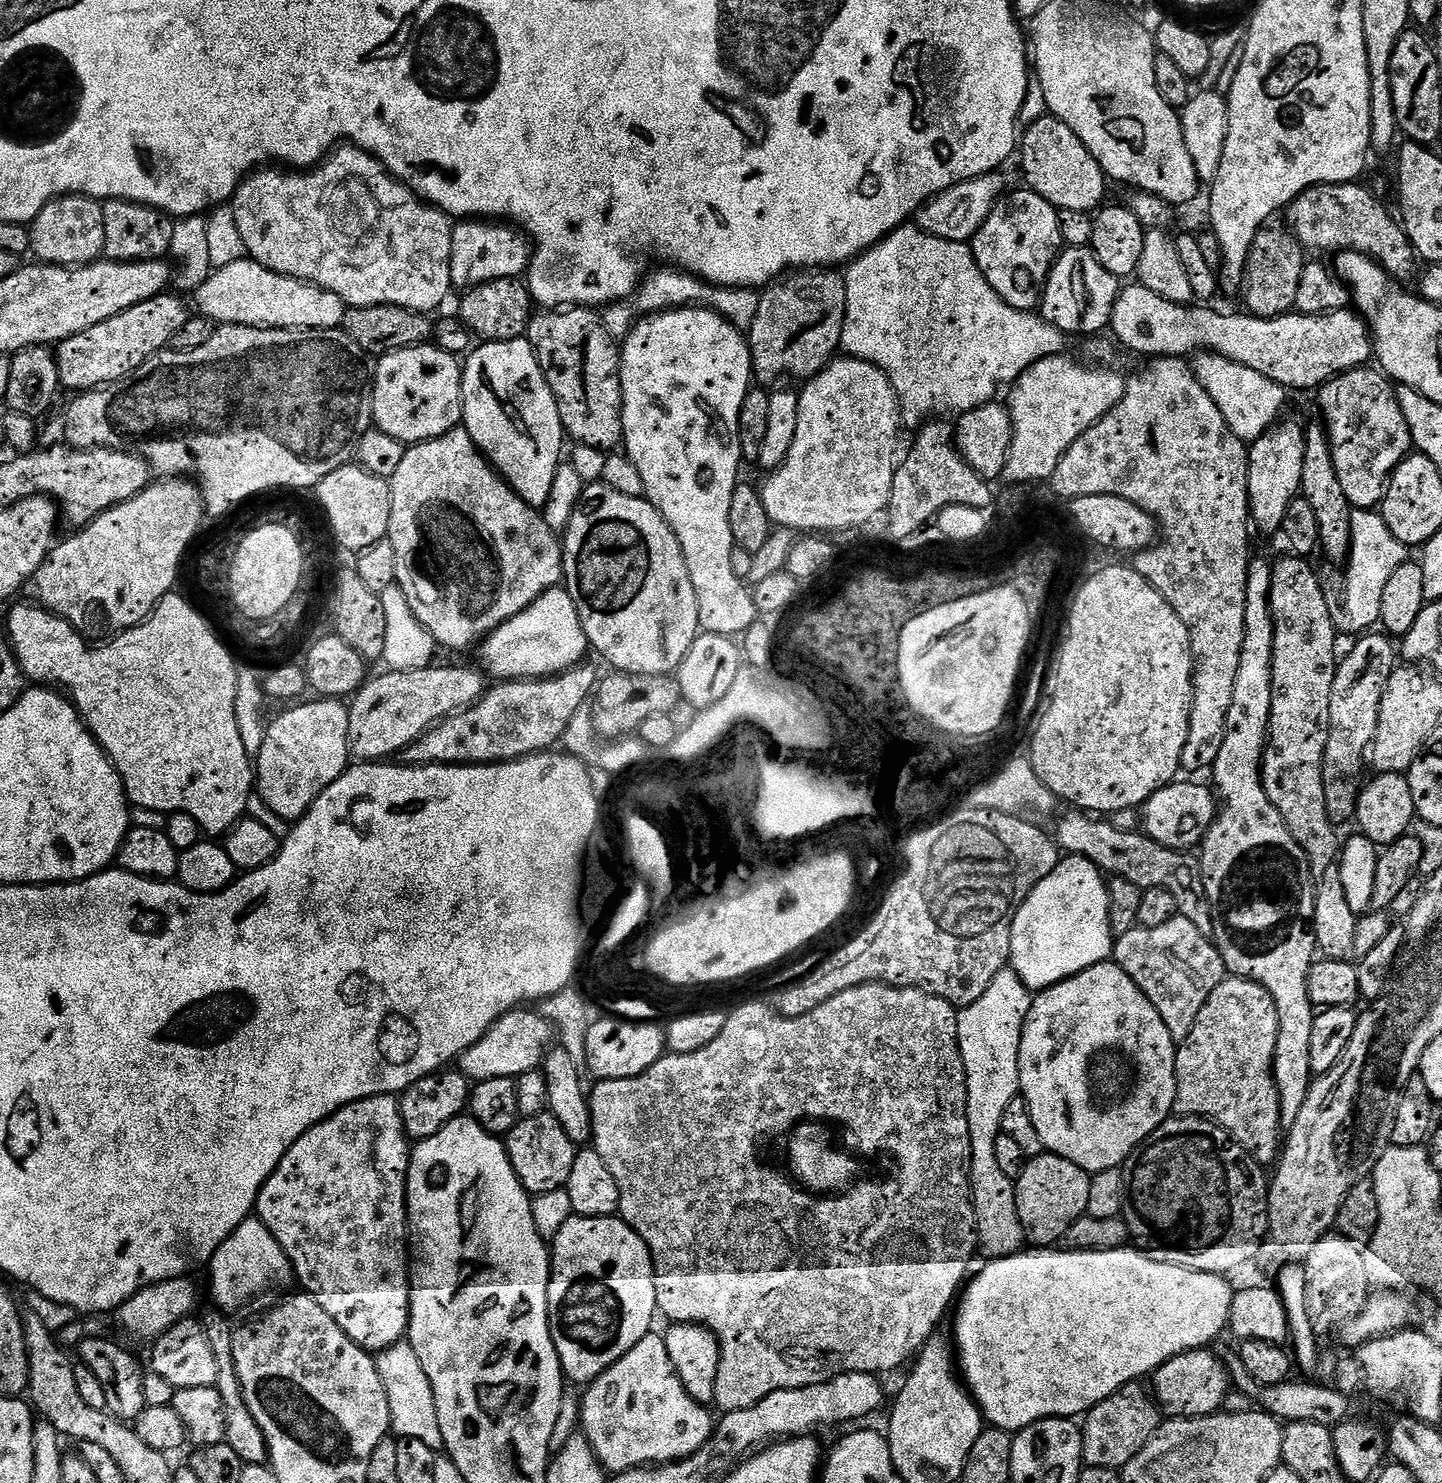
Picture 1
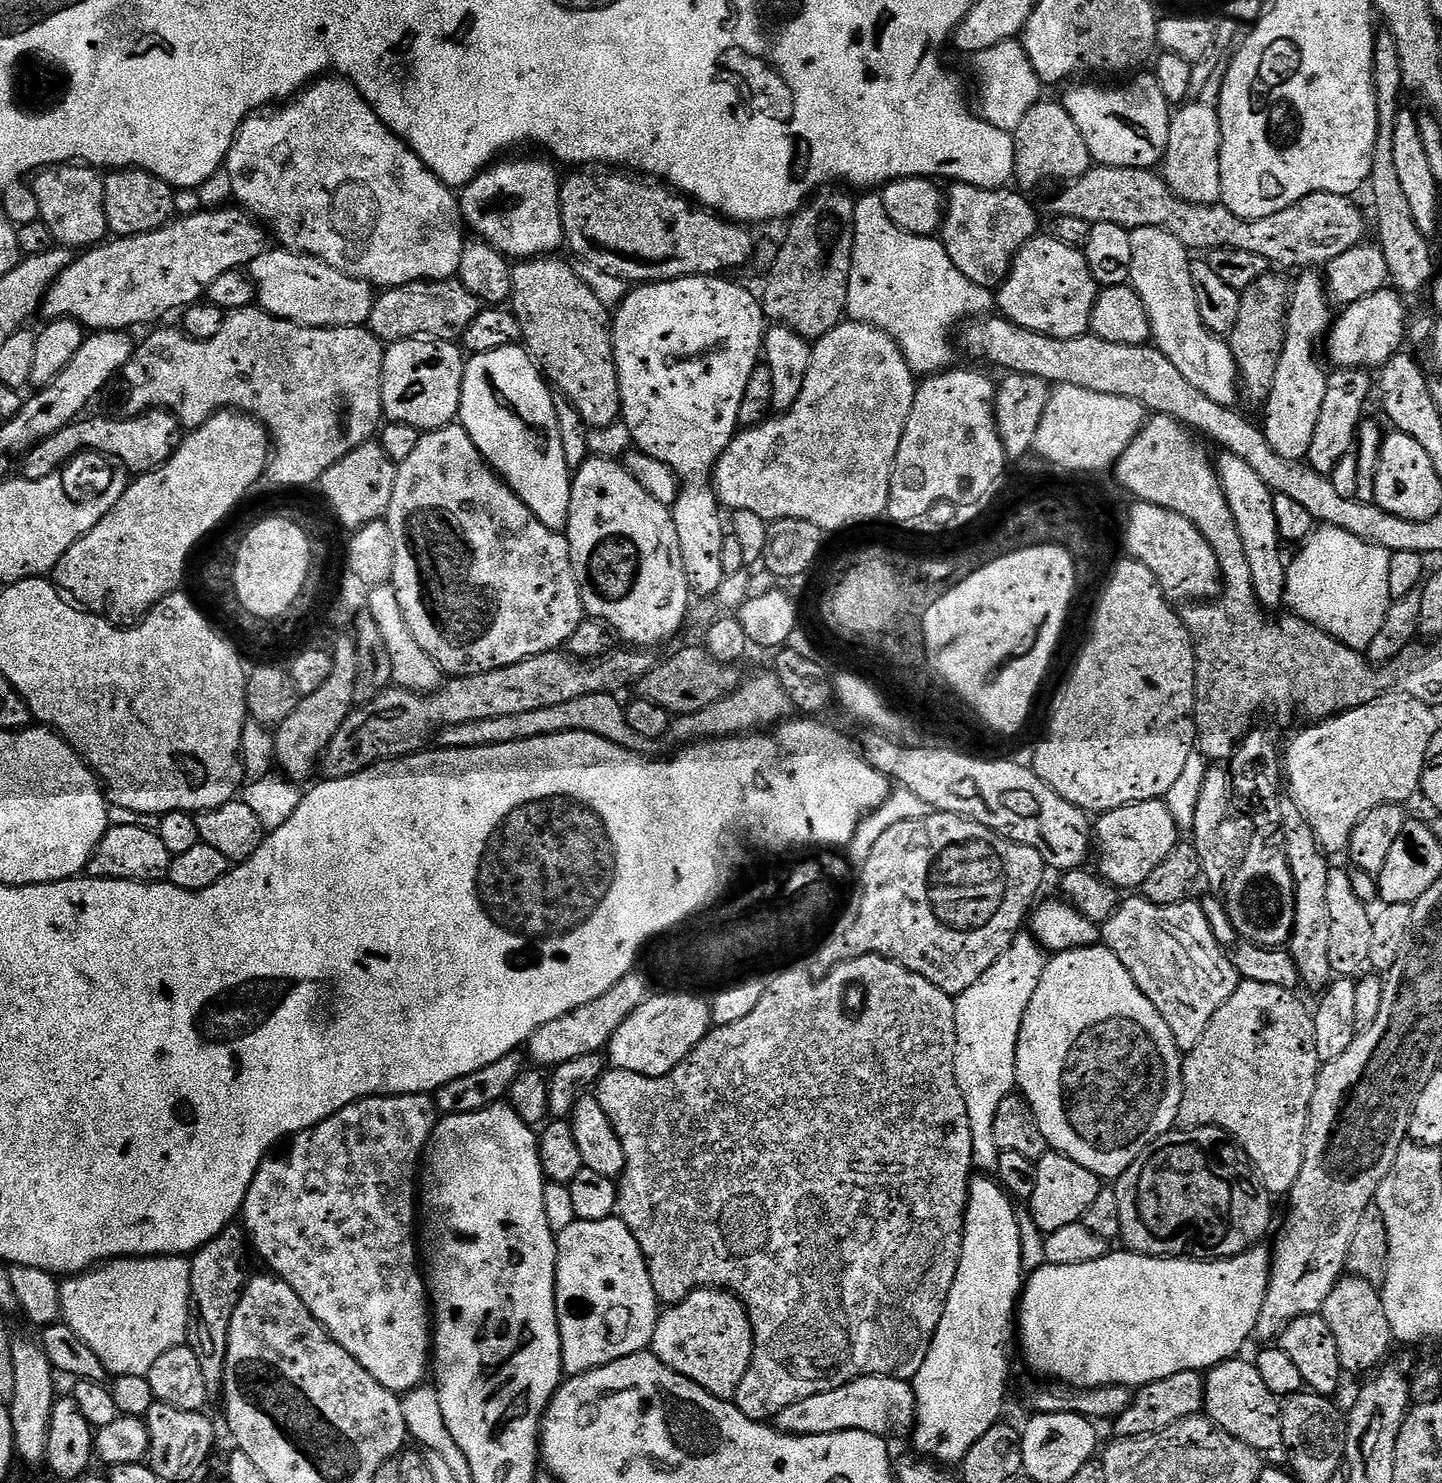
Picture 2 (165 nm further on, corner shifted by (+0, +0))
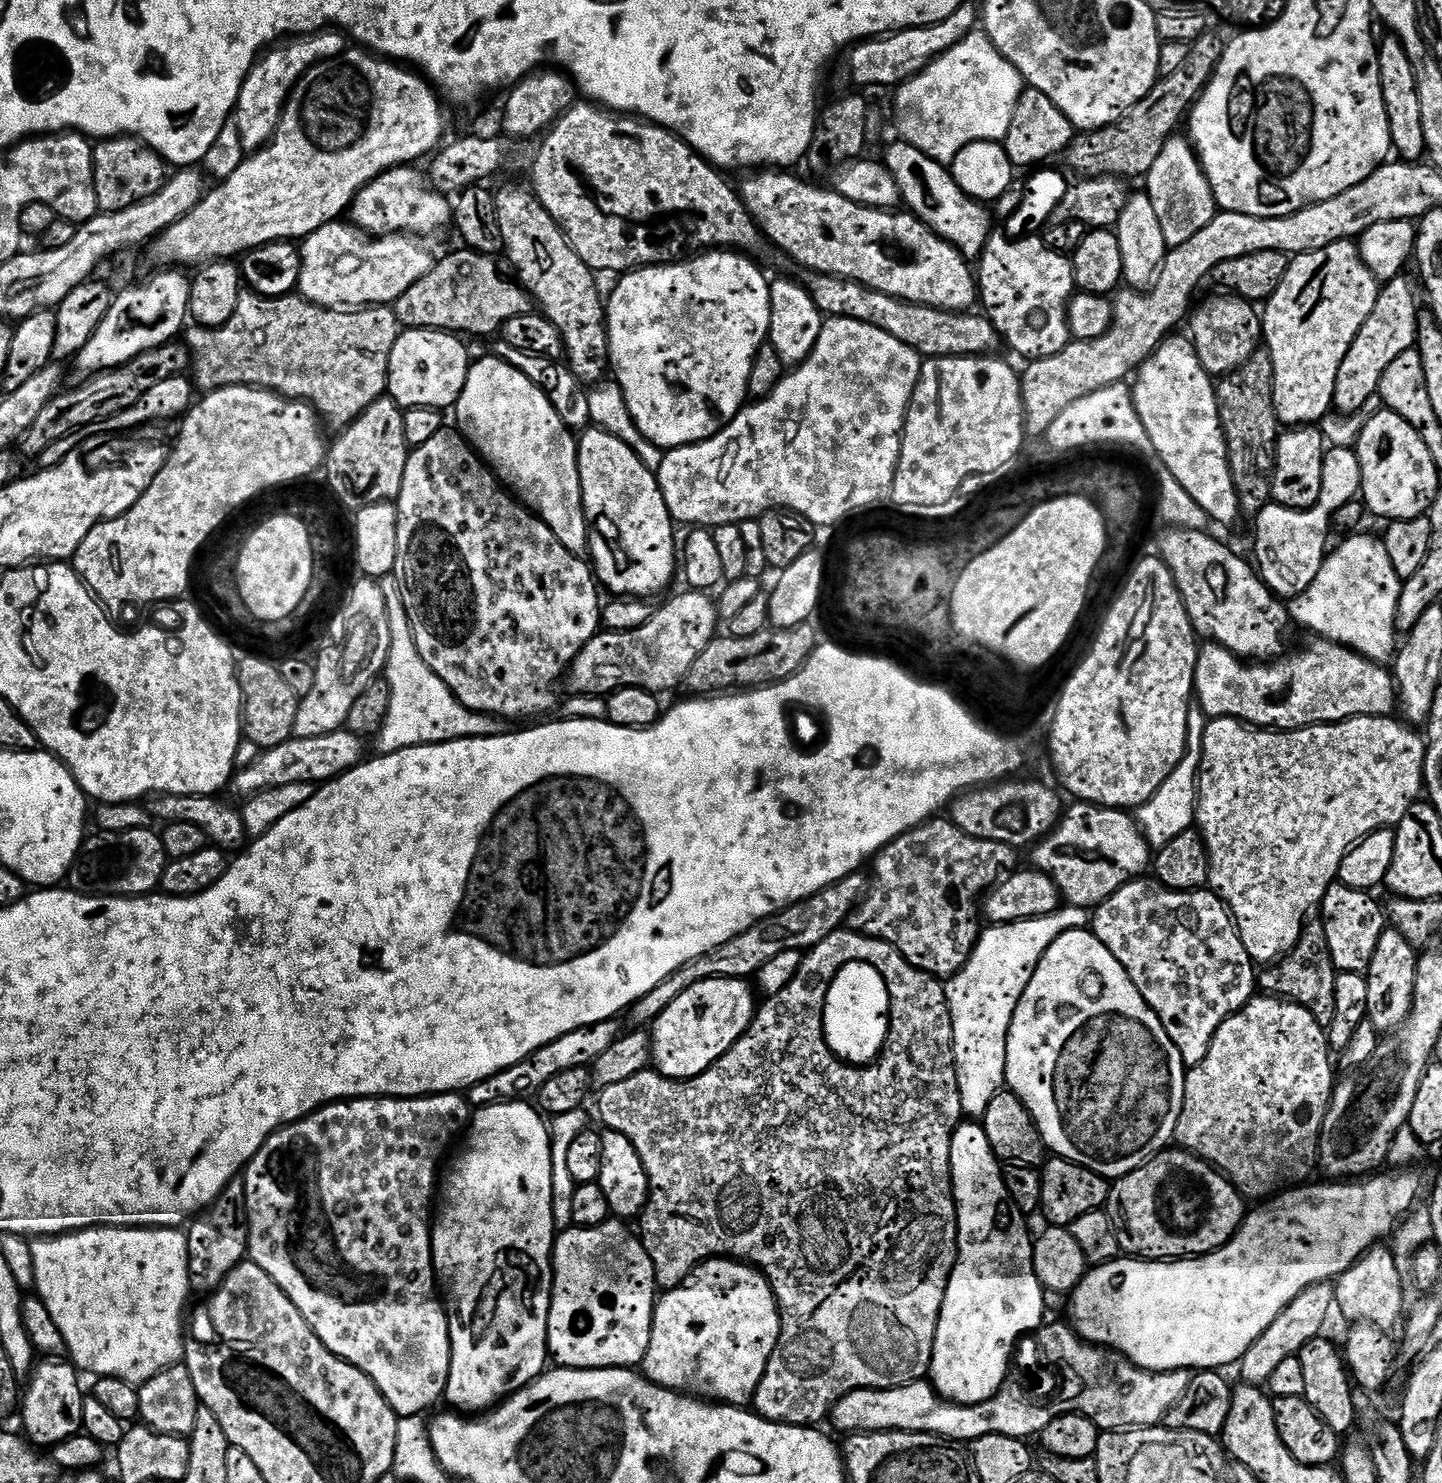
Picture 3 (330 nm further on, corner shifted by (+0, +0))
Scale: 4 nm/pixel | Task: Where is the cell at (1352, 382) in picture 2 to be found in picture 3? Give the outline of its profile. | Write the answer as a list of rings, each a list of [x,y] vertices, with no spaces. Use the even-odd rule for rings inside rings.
[[[1404,274],[1395,276],[1381,287],[1370,318],[1362,322],[1362,330],[1358,330],[1354,346],[1350,346],[1350,354],[1346,354],[1342,366],[1338,368],[1332,407],[1341,417],[1353,416],[1361,411],[1366,402],[1379,393],[1386,366],[1390,366],[1390,362],[1394,362],[1398,354],[1406,354],[1406,350],[1416,346],[1422,309],[1416,305],[1416,292],[1406,277]]]

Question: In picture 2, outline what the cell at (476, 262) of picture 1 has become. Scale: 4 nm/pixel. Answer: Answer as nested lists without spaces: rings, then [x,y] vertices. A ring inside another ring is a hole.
[[[536,156],[501,159],[465,184],[458,196],[465,225],[471,231],[473,228],[479,239],[494,246],[494,250],[516,262],[551,257],[566,244],[560,205],[562,176],[556,173],[557,165],[551,159],[543,159]]]

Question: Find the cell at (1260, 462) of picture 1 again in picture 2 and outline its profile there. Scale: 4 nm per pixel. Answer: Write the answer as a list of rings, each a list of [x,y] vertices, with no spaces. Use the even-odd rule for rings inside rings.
[[[1312,270],[1301,271],[1299,275],[1297,275],[1300,277],[1298,277],[1297,280],[1294,280],[1294,283],[1291,285],[1290,295],[1288,297],[1288,317],[1284,323],[1284,349],[1282,350],[1282,358],[1278,362],[1278,370],[1274,374],[1274,386],[1270,390],[1270,394],[1268,395],[1267,400],[1265,400],[1262,405],[1262,411],[1264,411],[1264,420],[1262,419],[1262,427],[1264,429],[1264,433],[1266,434],[1266,442],[1274,450],[1274,454],[1278,454],[1287,460],[1304,460],[1305,457],[1307,457],[1308,451],[1310,450],[1310,441],[1314,439],[1314,429],[1318,426],[1318,414],[1320,411],[1322,411],[1322,401],[1324,395],[1326,394],[1326,382],[1329,378],[1329,373],[1327,371],[1324,372],[1325,365],[1322,363],[1322,360],[1322,365],[1320,365],[1320,360],[1318,357],[1316,357],[1316,343],[1318,343],[1319,340],[1321,343],[1321,341],[1327,337],[1328,329],[1334,319],[1334,312],[1331,312],[1333,309],[1330,307],[1330,297],[1326,291],[1325,281],[1321,279],[1321,277],[1319,280],[1316,275],[1317,273]]]

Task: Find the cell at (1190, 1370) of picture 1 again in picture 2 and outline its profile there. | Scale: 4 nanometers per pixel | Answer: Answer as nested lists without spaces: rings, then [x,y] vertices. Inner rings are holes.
[[[1233,1358],[1224,1360],[1221,1364],[1215,1364],[1213,1368],[1207,1369],[1204,1382],[1204,1412],[1213,1424],[1217,1424],[1226,1434],[1238,1438],[1238,1442],[1246,1442],[1255,1452],[1269,1465],[1280,1466],[1287,1461],[1288,1452],[1284,1449],[1282,1442],[1282,1422],[1280,1421],[1281,1401],[1264,1383],[1262,1377],[1258,1375],[1255,1363],[1251,1359]]]

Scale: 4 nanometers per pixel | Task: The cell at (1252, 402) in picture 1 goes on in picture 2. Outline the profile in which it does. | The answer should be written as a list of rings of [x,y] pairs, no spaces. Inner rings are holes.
[[[1140,228],[1131,231],[1132,274],[1130,287],[1142,298],[1146,314],[1150,318],[1152,340],[1175,368],[1190,382],[1190,386],[1202,390],[1210,402],[1231,408],[1238,400],[1238,377],[1234,354],[1227,339],[1221,338],[1204,325],[1198,314],[1198,302],[1194,302],[1194,286],[1190,283],[1190,249],[1182,246],[1178,238],[1162,228]]]

